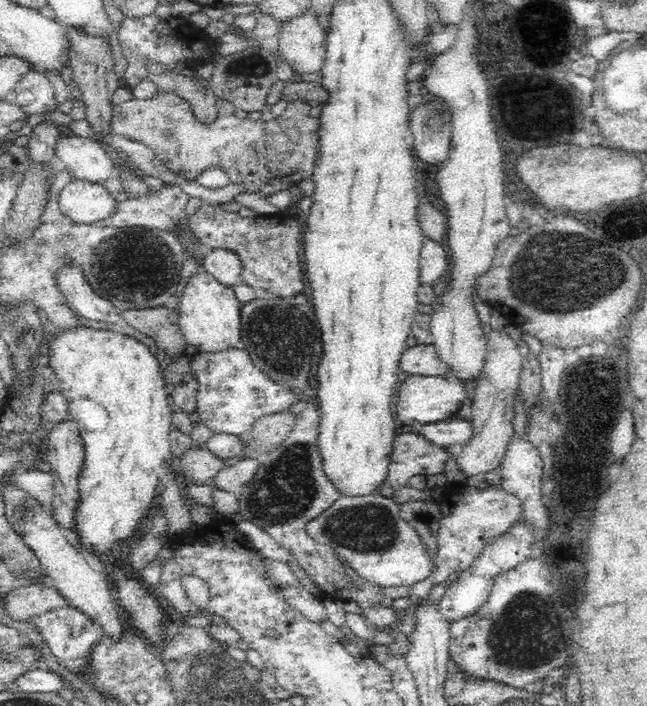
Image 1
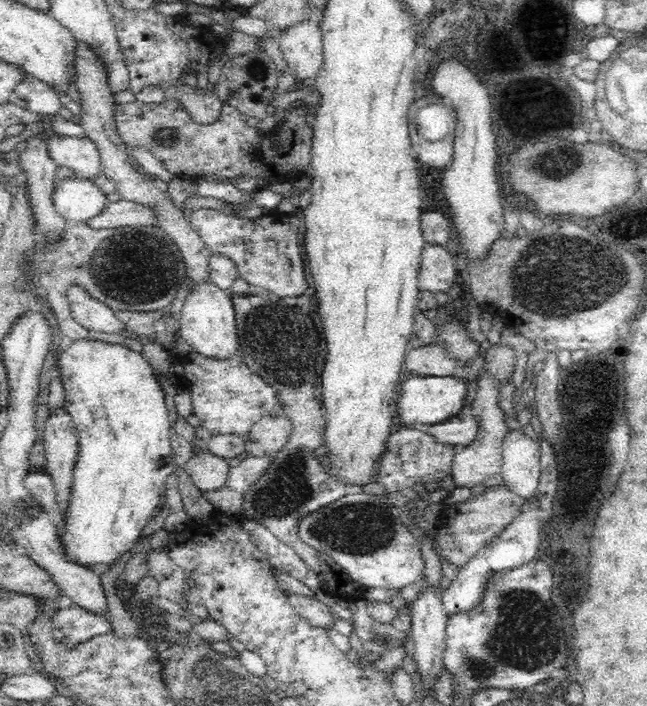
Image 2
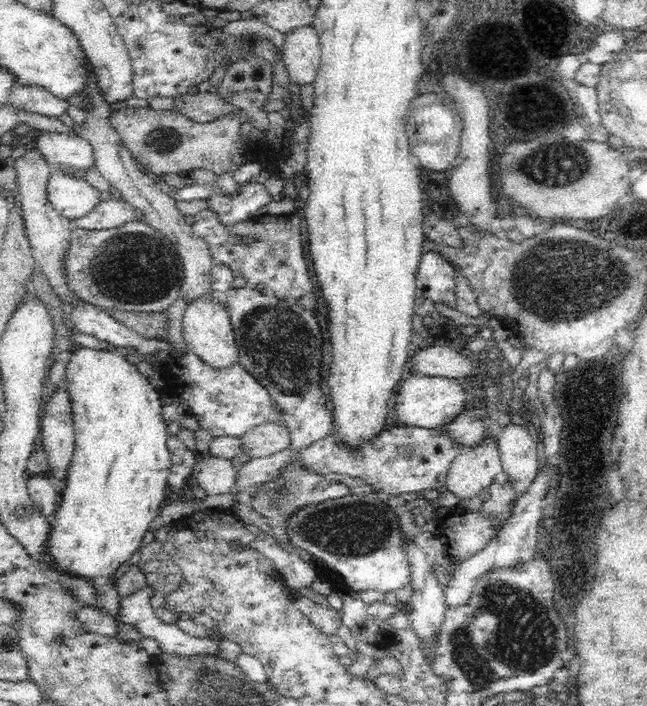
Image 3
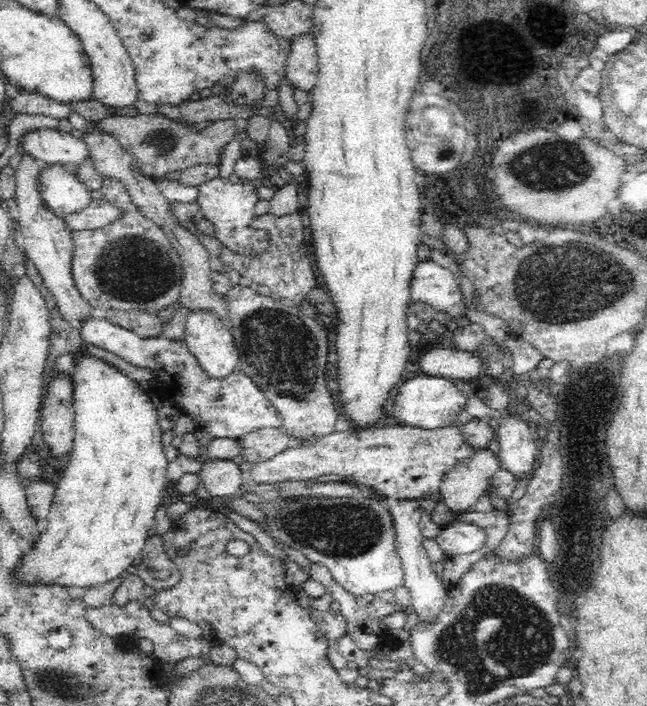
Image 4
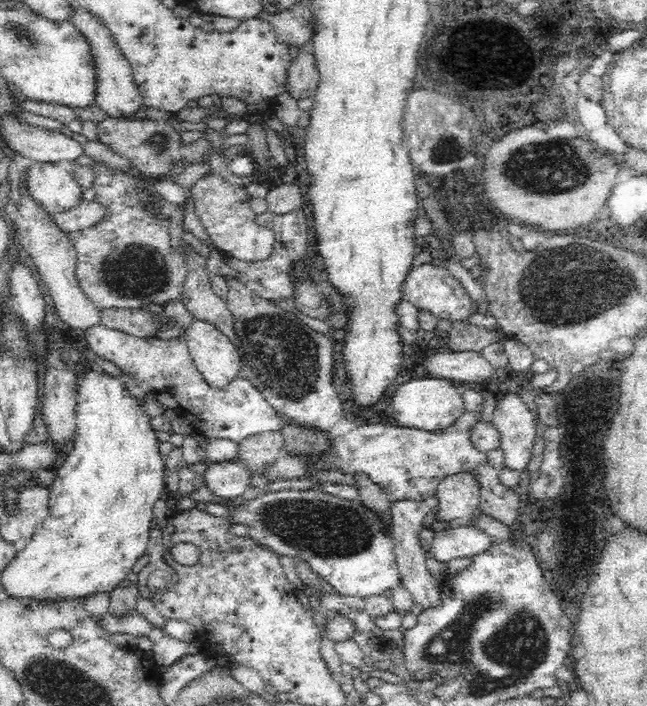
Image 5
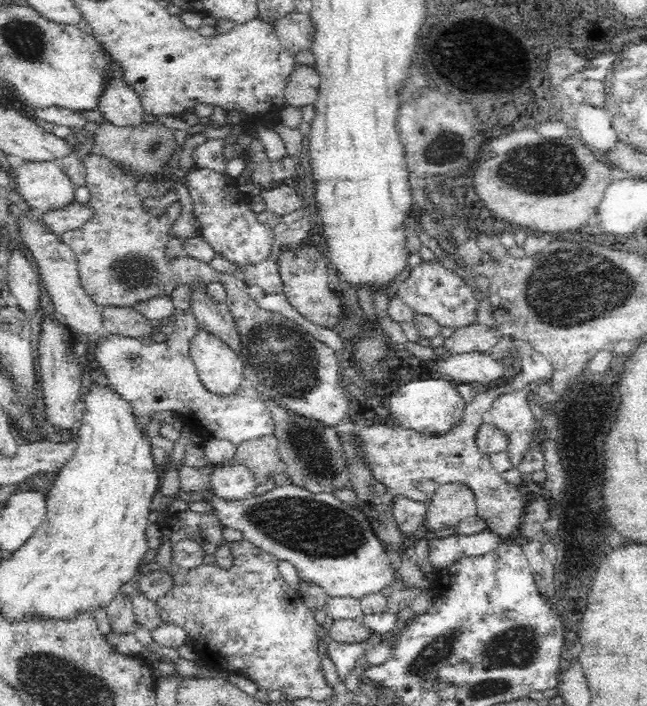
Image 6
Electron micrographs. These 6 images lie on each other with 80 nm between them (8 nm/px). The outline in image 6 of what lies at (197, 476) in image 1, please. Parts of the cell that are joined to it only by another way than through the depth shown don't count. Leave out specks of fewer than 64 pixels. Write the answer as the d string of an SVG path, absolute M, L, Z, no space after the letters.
M238 463L215 465L209 475L209 488L214 496L223 500L244 500L254 494L258 480L247 467Z

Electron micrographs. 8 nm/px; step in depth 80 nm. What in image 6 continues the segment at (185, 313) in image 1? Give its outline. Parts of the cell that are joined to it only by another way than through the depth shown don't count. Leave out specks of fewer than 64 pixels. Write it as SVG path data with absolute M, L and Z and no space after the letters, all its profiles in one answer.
M199 324L189 345L189 356L206 389L226 394L241 384L245 360L218 335Z

